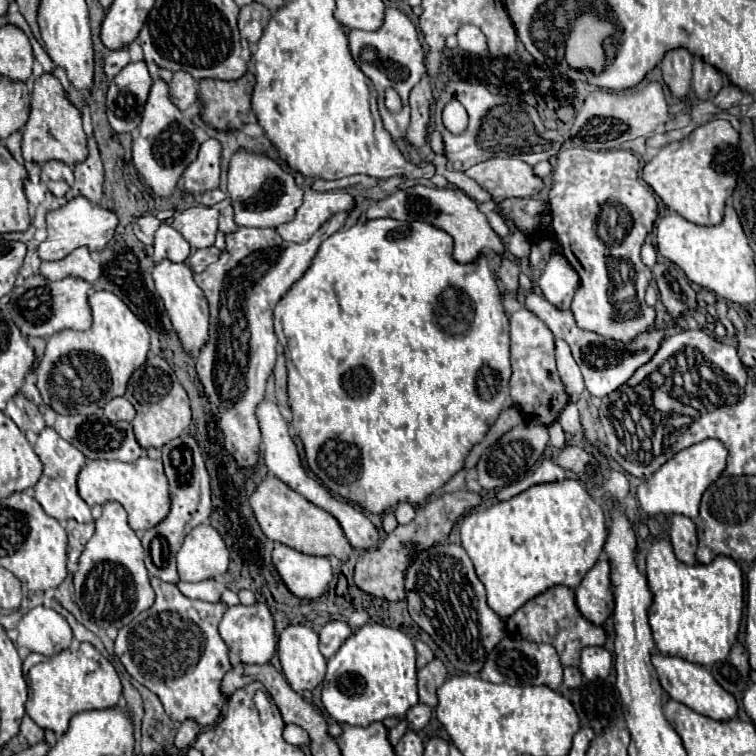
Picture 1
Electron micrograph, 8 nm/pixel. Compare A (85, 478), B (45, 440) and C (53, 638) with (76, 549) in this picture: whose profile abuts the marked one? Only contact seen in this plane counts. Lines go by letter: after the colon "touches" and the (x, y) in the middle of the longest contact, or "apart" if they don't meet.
A: apart
B: touches (78, 521)
C: apart

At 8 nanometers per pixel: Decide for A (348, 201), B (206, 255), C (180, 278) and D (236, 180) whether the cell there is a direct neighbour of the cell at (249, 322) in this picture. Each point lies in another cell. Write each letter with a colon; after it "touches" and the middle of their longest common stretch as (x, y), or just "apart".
A: touches (312, 235)
B: touches (214, 261)
C: touches (209, 311)
D: touches (257, 227)

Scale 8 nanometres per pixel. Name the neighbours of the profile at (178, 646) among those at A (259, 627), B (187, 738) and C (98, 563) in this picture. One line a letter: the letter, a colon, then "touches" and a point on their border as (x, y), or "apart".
A: touches (221, 636)
B: touches (193, 721)
C: touches (142, 611)

